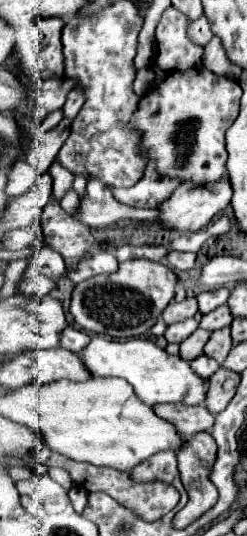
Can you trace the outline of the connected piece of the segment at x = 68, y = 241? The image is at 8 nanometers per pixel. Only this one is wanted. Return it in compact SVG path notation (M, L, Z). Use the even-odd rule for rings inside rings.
M48 202L46 206L44 206L44 210L42 210L42 214L40 214L40 226L42 226L42 232L44 232L44 240L46 240L46 244L52 248L52 250L56 250L58 254L62 254L64 256L64 260L78 260L78 258L82 258L84 254L88 254L90 250L92 250L92 246L94 246L94 236L92 236L92 232L88 230L88 226L86 224L82 224L82 222L76 222L74 218L70 218L62 208L60 208L60 204L58 202ZM46 222L54 222L54 226L52 226L52 232L50 232L50 236L48 236L48 240L46 240Z

